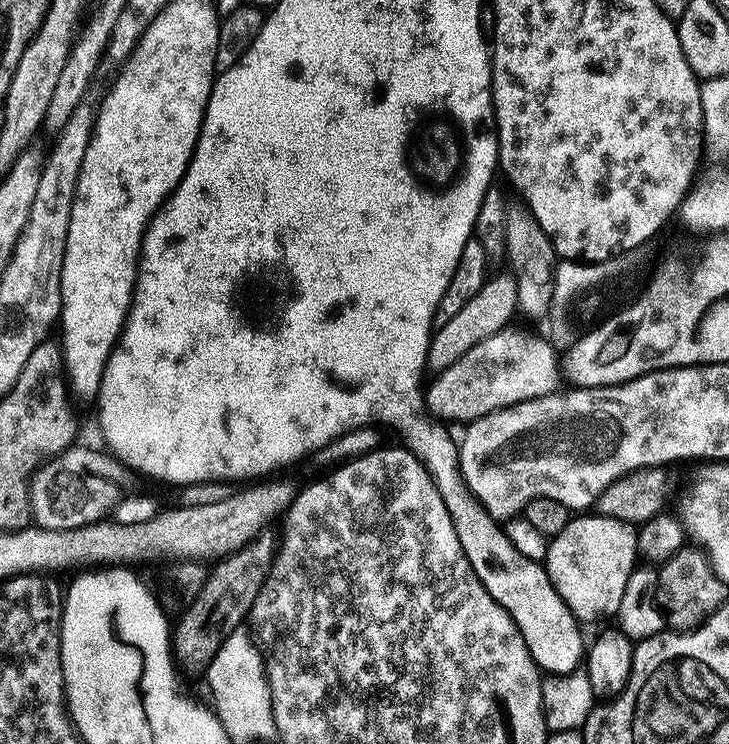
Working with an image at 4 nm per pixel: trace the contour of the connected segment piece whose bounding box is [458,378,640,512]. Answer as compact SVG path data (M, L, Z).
M636 378L616 386L573 387L570 392L573 395L568 394L563 398L562 393L555 392L495 410L471 421L465 427L467 430L458 446L461 475L470 492L476 498L488 502L490 498L512 491L515 484L521 482L522 476L526 476L536 486L535 495L562 502L574 512L582 510L580 500L591 507L601 490L592 484L592 480L588 480L588 476L592 476L600 464L608 464L608 460L620 452L620 444L628 440L628 436L624 436L624 424L628 424L628 420L620 420L620 416L616 416L612 400L616 400L616 392L632 388L632 383L640 384L640 381Z

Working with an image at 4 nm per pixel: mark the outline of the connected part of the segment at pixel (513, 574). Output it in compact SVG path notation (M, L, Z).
M468 508L468 512L460 512L460 516L452 519L458 542L462 542L462 550L477 578L498 602L498 606L508 611L537 668L551 675L565 675L581 667L586 656L586 643L580 637L581 625L564 599L554 590L543 563L518 554L510 538L506 538L503 527L499 523L495 524L491 518L488 508L482 512Z

